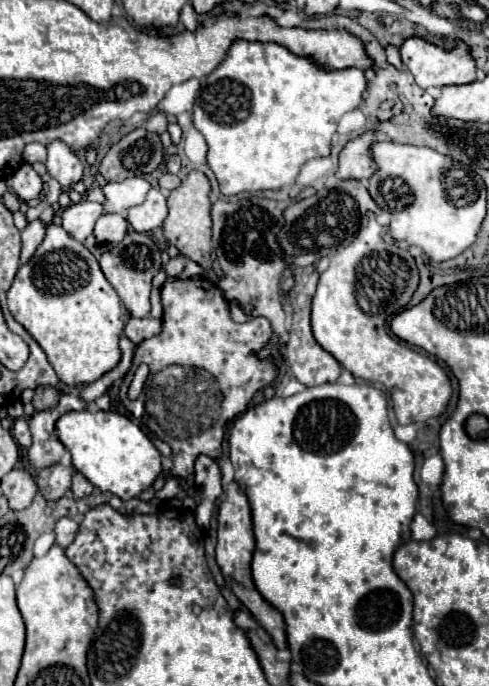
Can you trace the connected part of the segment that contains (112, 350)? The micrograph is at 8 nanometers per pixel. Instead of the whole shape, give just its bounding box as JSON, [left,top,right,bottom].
[7,226,125,388]

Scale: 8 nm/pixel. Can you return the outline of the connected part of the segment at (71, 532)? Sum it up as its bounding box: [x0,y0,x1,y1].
[55,516,79,548]

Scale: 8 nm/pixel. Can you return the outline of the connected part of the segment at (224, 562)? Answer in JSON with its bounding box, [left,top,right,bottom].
[217,482,287,650]

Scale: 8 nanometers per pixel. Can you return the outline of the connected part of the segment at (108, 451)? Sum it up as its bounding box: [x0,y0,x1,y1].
[57,412,161,500]

